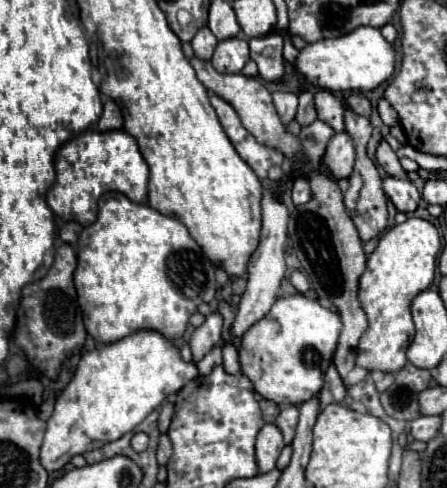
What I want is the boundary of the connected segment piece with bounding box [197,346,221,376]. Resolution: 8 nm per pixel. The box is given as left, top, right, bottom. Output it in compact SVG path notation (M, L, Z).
M215 346L199 364L197 364L197 368L199 368L199 374L201 376L207 376L215 366L219 366L221 364L221 348L219 346Z

